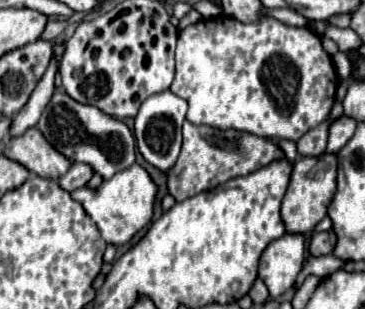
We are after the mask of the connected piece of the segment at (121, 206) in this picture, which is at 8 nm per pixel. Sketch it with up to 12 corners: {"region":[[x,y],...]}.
{"region":[[139,165],[71,193],[103,239],[127,243],[153,217]]}

